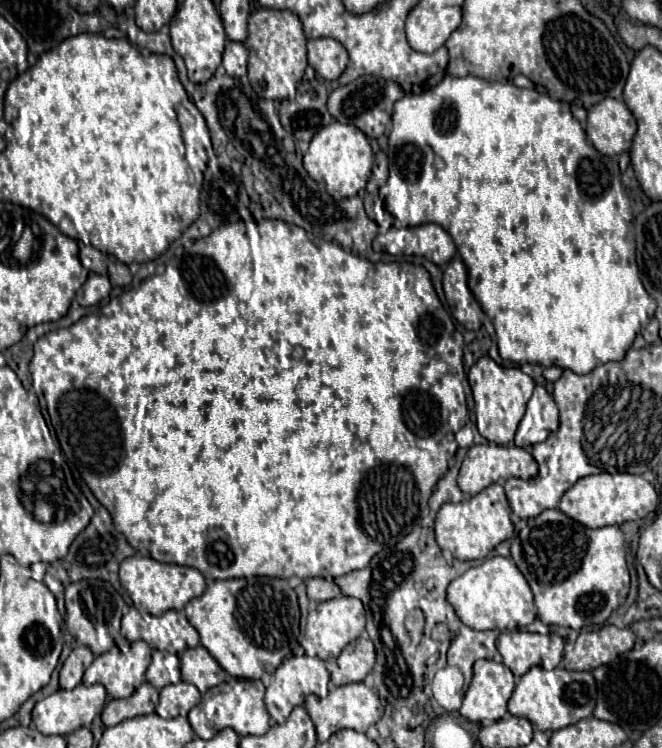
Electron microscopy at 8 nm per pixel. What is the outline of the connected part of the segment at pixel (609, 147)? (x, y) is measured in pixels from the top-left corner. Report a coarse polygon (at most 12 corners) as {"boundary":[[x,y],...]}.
{"boundary":[[606,97],[588,109],[586,137],[604,155],[626,153],[636,119]]}

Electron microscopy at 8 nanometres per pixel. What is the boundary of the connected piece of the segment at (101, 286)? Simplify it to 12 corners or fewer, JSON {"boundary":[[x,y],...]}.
{"boundary":[[90,273],[76,291],[82,307],[100,303],[110,295],[110,279]]}

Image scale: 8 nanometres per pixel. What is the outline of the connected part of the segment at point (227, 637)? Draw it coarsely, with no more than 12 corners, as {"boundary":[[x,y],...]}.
{"boundary":[[286,579],[212,581],[186,605],[218,665],[260,679],[292,653]]}

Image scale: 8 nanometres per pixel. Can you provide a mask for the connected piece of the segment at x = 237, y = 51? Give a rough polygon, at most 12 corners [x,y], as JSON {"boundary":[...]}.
{"boundary":[[226,41],[222,65],[230,77],[246,75],[244,43]]}

